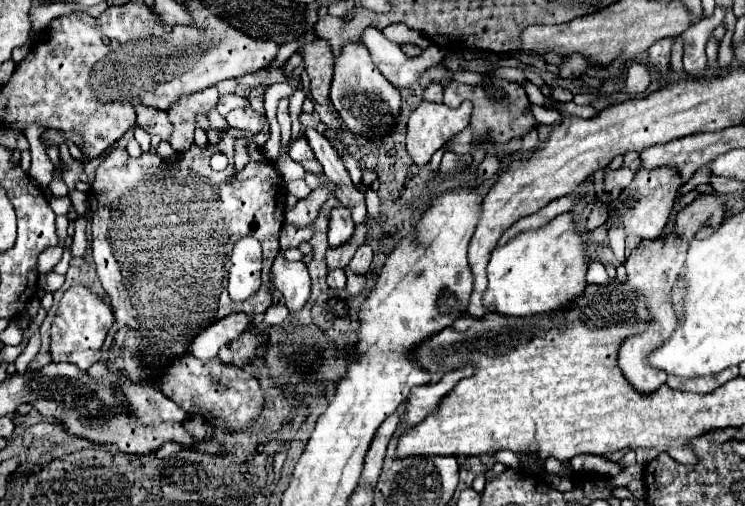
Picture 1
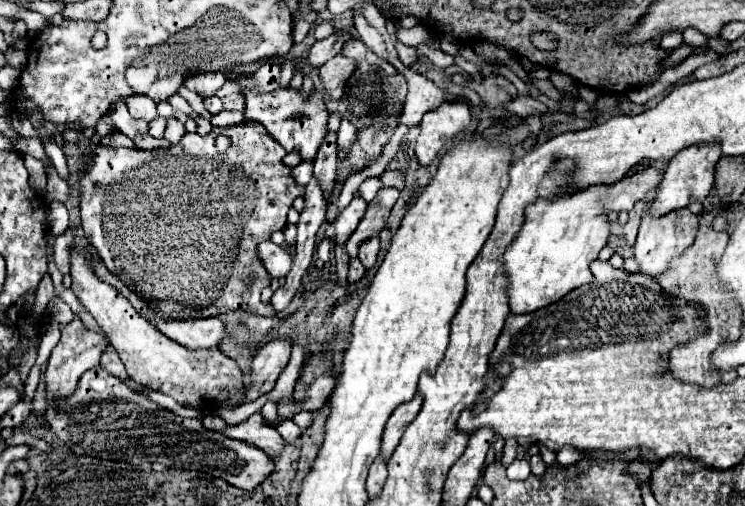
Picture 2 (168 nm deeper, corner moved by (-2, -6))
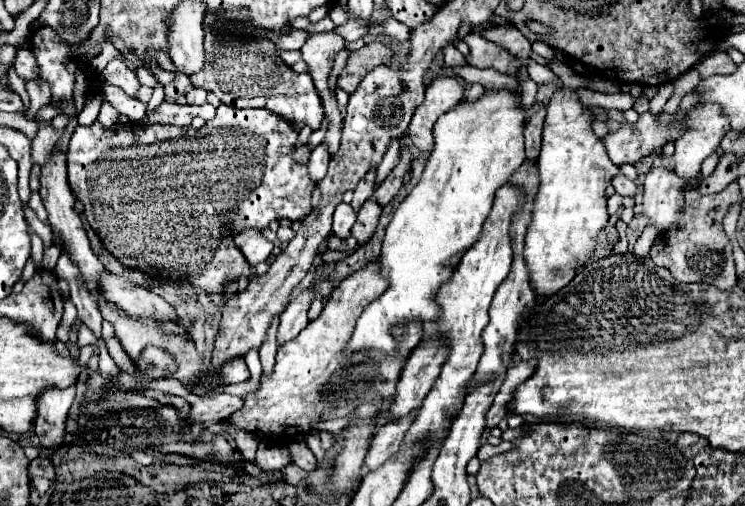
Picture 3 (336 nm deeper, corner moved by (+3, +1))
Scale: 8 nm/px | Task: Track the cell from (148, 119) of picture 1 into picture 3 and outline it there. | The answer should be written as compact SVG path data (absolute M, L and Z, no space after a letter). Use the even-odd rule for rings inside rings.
M113 58L107 68L103 70L103 78L107 84L113 84L113 86L119 86L123 88L131 98L135 96L135 92L139 90L139 80L137 76L129 70L129 66L125 64L125 60L121 58Z

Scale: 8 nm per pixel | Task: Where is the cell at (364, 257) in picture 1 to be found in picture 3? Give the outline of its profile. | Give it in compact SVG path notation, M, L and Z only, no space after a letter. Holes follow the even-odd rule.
M373 196L361 206L359 214L357 214L357 222L355 226L351 228L351 234L355 236L355 240L359 244L365 244L373 232L375 232L375 226L379 222L379 216L381 216L381 206L377 204L377 200L373 200Z

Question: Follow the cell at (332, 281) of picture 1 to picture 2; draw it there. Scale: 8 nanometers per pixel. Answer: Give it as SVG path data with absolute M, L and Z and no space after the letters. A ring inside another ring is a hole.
M344 245L336 247L334 253L336 253L336 283L338 283L338 285L346 285L346 281L348 281L348 261L350 261L350 257L346 257Z

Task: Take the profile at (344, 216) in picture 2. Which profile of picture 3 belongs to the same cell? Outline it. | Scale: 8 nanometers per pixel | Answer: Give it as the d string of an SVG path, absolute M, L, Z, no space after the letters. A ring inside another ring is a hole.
M369 168L369 172L361 178L361 182L355 188L355 196L353 196L353 210L359 212L359 208L363 206L363 202L373 194L373 184L375 184L375 176L377 176L377 168Z

